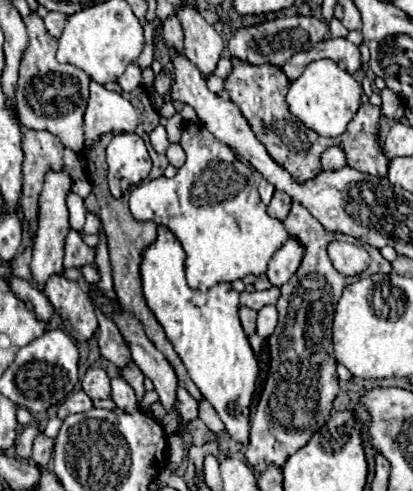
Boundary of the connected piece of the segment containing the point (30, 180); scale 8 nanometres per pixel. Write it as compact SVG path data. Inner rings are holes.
M26 129L22 137L24 151L24 185L22 185L22 211L28 221L38 217L38 195L44 185L48 169L64 169L62 143L48 131Z

